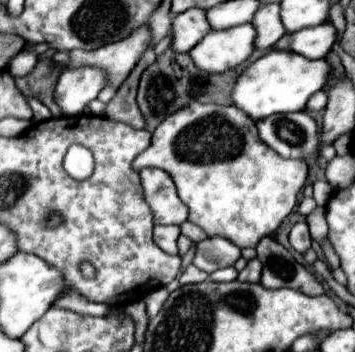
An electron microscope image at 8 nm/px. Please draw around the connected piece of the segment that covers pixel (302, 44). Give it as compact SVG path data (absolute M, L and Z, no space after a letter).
M326 22L314 28L304 28L294 34L286 34L282 36L282 40L278 40L278 44L274 44L274 48L290 48L290 52L298 52L310 60L316 60L324 58L332 50L334 42L336 28L332 26L332 22Z

